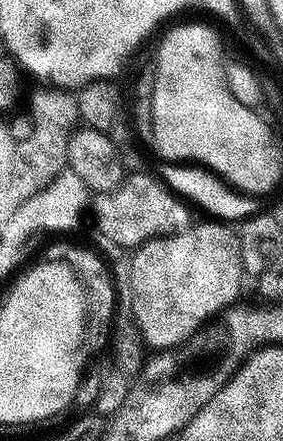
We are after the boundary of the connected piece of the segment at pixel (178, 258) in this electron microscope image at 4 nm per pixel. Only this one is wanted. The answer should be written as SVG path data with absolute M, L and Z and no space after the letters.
M206 220L206 225L190 224L182 233L155 237L132 250L129 261L129 301L133 304L133 321L140 340L153 351L173 351L185 344L208 317L225 309L241 293L241 252L236 232L228 224Z

